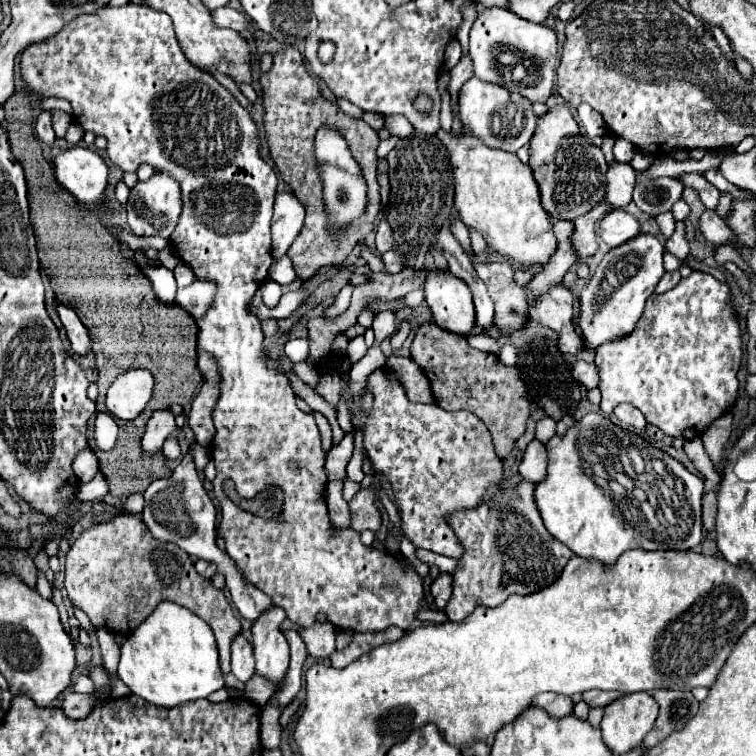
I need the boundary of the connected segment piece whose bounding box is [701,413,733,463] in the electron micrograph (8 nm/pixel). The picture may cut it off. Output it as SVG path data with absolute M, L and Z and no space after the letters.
M725 413L721 415L719 419L715 419L701 435L701 441L703 441L703 447L705 451L709 453L711 461L713 463L719 463L723 459L723 453L725 453L725 443L729 439L729 433L731 433L731 415Z

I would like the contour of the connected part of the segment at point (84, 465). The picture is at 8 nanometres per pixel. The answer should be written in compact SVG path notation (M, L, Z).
M87 447L83 449L75 459L73 459L73 473L77 475L79 483L89 483L95 473L99 471L99 465L97 465L97 457L95 453Z

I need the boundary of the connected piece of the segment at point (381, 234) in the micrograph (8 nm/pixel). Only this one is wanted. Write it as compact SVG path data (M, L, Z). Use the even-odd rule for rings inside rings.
M385 215L377 227L377 237L375 237L375 247L377 247L377 253L383 255L387 253L389 249L393 249L393 235L389 235L389 227L385 223Z

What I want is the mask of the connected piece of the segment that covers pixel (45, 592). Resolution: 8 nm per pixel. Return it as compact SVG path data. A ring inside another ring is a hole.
M37 567L37 585L35 585L35 589L37 589L45 599L51 599L51 595L53 595L53 587L49 585L45 571L39 569L39 567Z

